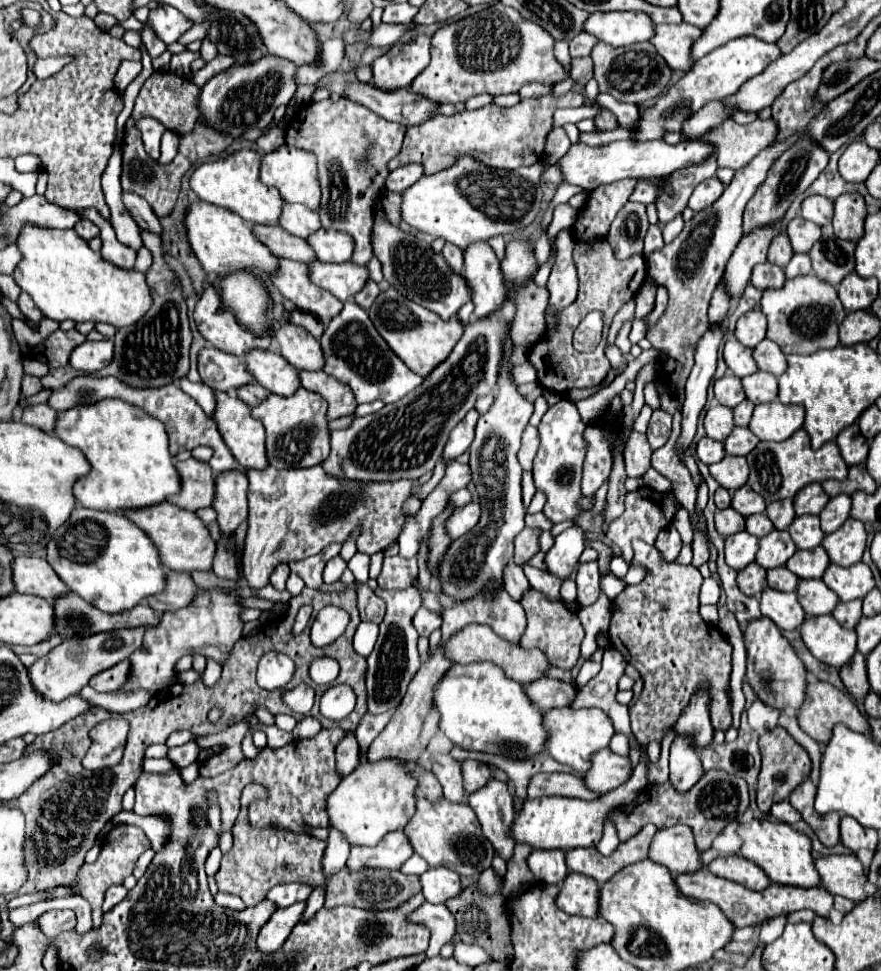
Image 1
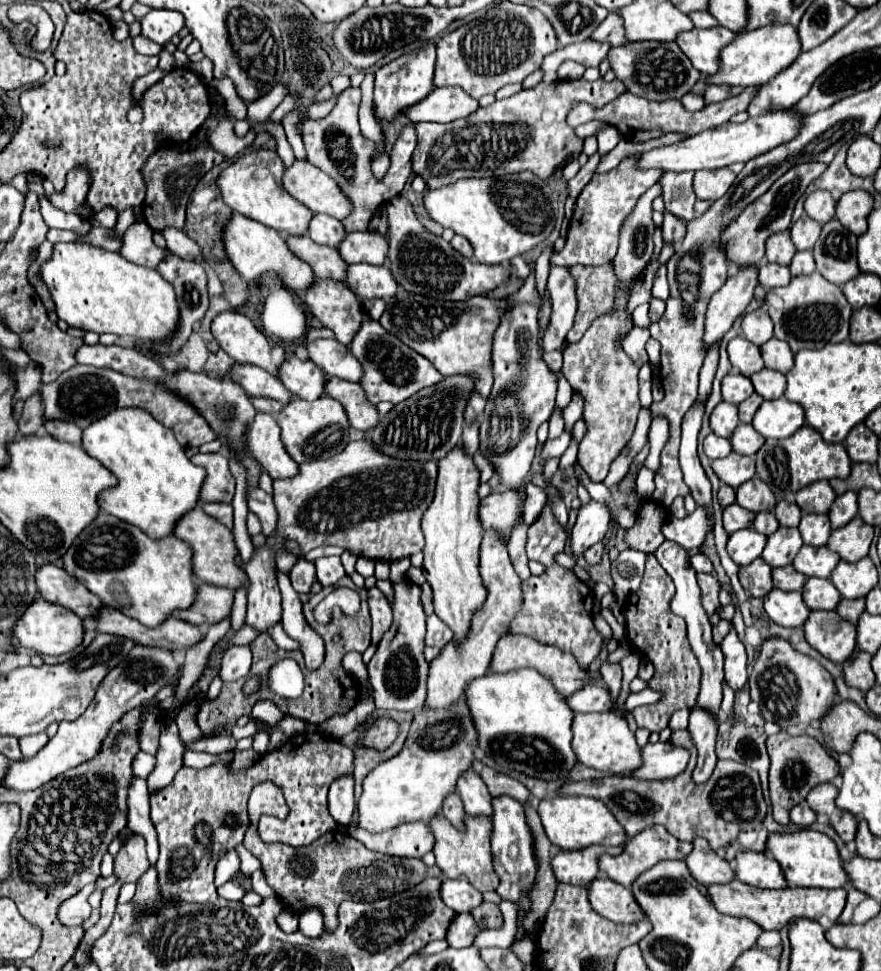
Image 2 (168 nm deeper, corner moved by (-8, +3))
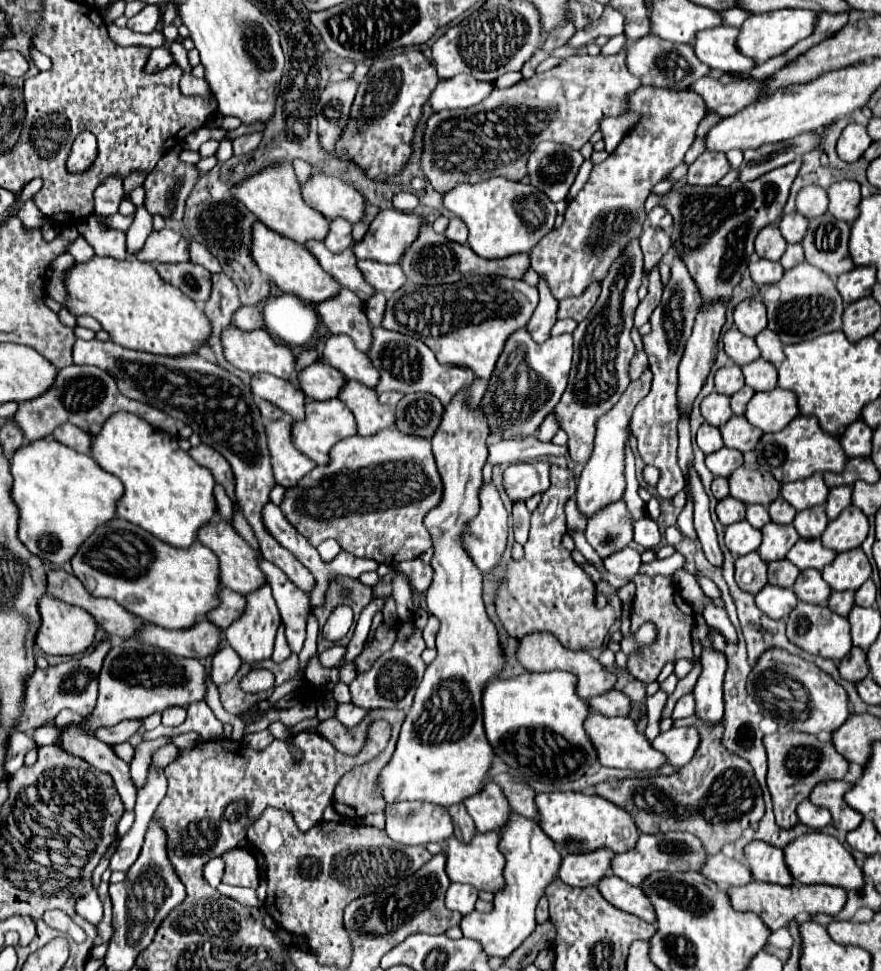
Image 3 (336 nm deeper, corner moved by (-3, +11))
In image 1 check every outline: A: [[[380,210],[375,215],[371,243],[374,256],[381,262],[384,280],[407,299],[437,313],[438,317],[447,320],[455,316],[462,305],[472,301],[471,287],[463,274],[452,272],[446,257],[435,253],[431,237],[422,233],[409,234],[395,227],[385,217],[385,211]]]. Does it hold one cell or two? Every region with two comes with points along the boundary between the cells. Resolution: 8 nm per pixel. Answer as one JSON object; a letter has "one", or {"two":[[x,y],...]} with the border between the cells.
{"A":"one"}

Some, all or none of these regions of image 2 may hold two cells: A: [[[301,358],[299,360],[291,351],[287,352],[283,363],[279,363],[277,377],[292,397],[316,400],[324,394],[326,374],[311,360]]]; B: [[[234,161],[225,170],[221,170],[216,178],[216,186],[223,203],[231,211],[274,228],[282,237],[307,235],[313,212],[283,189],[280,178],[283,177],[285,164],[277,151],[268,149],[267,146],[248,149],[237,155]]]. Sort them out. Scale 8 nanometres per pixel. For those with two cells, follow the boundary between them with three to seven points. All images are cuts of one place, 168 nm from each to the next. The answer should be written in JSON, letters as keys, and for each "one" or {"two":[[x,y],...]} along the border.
{"A":"one","B":"one"}

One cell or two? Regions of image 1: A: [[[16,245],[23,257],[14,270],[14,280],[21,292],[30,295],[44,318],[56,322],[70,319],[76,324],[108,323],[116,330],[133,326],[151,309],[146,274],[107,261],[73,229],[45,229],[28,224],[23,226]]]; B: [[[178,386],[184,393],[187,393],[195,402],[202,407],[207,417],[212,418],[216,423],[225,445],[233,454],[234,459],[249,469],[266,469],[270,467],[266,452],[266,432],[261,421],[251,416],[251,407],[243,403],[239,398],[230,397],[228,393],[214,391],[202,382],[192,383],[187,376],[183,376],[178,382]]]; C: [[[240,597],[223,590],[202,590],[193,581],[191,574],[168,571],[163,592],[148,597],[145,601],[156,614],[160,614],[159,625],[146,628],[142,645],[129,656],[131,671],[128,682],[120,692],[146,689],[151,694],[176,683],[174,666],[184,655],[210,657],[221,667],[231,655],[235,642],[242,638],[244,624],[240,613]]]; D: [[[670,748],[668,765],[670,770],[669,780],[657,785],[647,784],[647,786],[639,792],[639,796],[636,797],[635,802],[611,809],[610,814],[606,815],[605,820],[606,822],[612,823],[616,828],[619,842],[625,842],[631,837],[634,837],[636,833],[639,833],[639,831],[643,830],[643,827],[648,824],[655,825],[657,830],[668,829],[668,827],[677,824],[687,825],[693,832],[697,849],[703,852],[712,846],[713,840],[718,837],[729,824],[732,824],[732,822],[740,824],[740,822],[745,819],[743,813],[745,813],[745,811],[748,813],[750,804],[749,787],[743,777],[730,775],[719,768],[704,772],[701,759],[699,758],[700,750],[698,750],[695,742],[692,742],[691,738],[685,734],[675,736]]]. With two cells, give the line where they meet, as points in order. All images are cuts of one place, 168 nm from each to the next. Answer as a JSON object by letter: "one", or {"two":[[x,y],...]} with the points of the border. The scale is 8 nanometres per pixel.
{"A":"one","B":{"two":[[214,391],[215,408],[212,414],[213,418]]},"C":{"two":[[203,591],[187,606],[160,614]]},"D":{"two":[[704,772],[685,791],[674,788],[669,779]]}}

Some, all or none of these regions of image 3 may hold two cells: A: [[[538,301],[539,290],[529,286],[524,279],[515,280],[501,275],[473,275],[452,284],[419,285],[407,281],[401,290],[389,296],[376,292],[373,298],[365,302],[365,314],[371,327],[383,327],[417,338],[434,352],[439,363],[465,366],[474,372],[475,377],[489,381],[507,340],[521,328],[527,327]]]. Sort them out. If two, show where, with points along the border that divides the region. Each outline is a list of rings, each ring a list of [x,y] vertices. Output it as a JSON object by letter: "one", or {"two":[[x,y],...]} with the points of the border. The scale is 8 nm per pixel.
{"A":{"two":[[388,296],[381,319],[381,326]]}}

